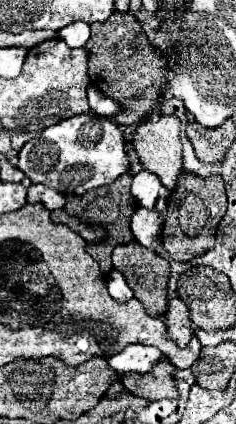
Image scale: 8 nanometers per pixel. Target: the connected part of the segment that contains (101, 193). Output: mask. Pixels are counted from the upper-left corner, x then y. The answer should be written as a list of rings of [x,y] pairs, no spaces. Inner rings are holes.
[[[124,174],[120,176],[116,182],[112,184],[106,184],[106,186],[100,186],[100,188],[94,188],[94,190],[88,190],[84,192],[82,196],[74,196],[66,206],[64,210],[72,216],[78,216],[82,222],[88,222],[88,224],[98,224],[102,226],[106,232],[108,232],[108,238],[100,244],[88,244],[88,254],[100,264],[100,270],[104,274],[108,274],[112,270],[112,250],[116,248],[116,244],[128,244],[132,240],[132,230],[130,230],[130,216],[132,212],[138,208],[138,202],[136,198],[130,194],[130,184],[132,184],[132,176],[130,174]]]

